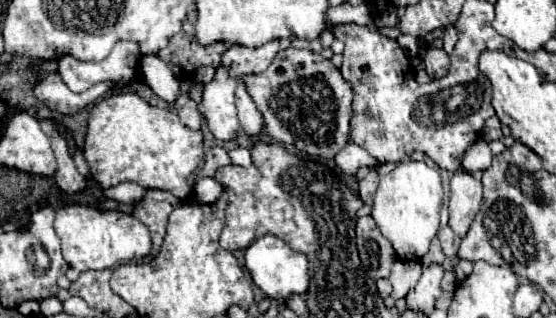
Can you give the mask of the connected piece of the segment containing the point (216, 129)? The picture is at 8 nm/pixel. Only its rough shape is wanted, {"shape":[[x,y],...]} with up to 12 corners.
{"shape":[[223,65],[203,89],[199,111],[219,141],[237,137],[237,79]]}

